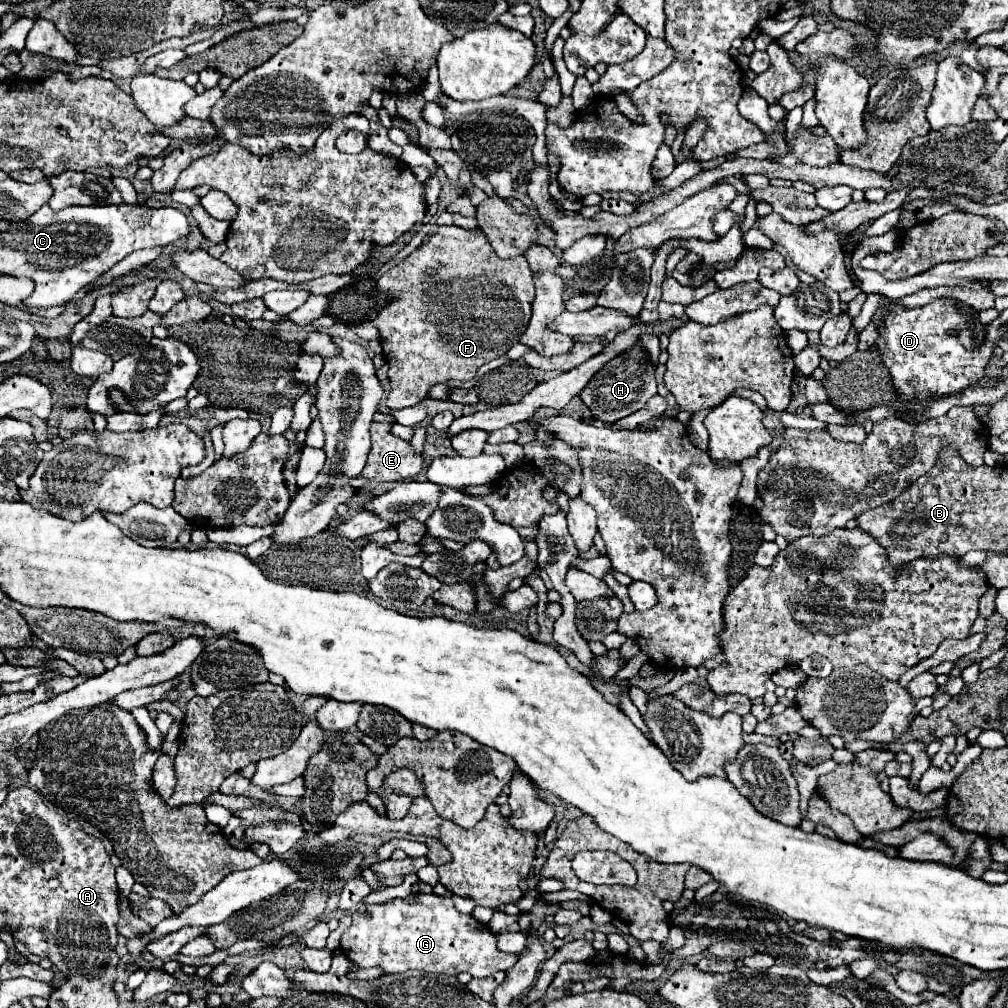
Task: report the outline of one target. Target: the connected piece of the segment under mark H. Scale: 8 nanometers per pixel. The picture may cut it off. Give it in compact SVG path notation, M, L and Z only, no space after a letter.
M641 341L635 343L631 349L625 349L615 359L605 363L591 381L583 387L579 393L581 401L591 409L595 419L601 419L603 423L615 423L623 419L625 415L631 415L633 411L639 411L645 407L645 403L657 393L657 381L655 381L655 365L651 363L649 353L643 349Z

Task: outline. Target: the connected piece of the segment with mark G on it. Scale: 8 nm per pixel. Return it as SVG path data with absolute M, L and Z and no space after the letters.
M417 893L381 905L365 905L351 919L351 927L341 937L341 951L361 969L381 967L383 975L419 969L445 975L467 971L477 979L485 979L495 971L507 971L517 961L517 955L513 957L497 949L495 935L487 925L475 921L473 915L459 913L449 897L435 893Z

